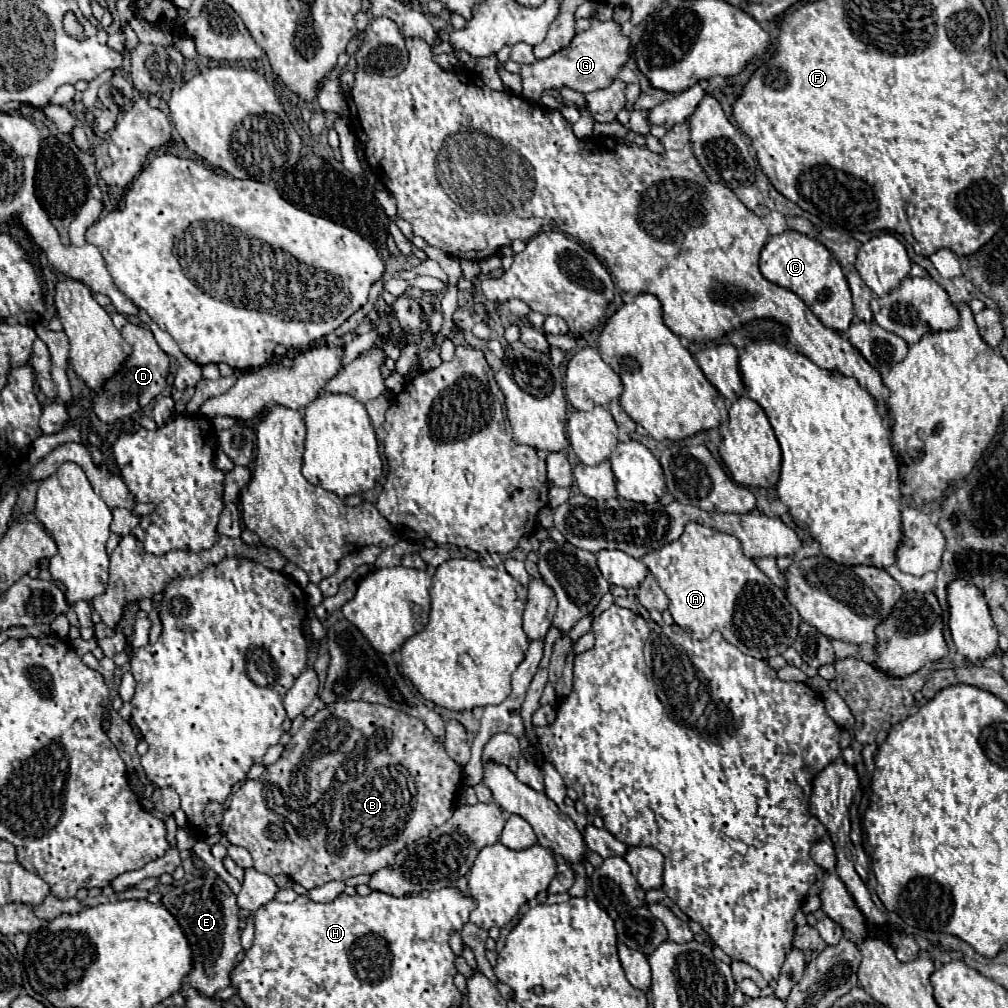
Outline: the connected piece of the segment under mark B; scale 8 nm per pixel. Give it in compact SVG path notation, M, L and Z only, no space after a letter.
M337 701L337 703L325 705L313 717L305 719L305 725L285 745L285 751L281 753L279 761L269 765L259 779L243 783L243 787L231 797L229 807L223 813L221 831L231 841L231 845L245 847L251 853L257 871L267 873L271 877L287 875L291 881L299 883L301 887L313 889L313 887L321 887L329 881L345 881L345 879L361 875L361 873L373 875L379 869L383 869L387 865L393 865L395 855L405 845L429 835L433 829L437 829L439 825L443 825L451 817L461 781L463 781L461 767L445 753L445 747L439 741L433 739L429 729L423 727L423 721L419 721L419 719L415 719L415 717L403 713L403 711L387 709L385 705L371 705L371 703L365 703L365 701Z

